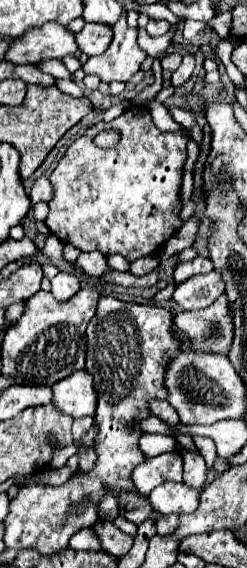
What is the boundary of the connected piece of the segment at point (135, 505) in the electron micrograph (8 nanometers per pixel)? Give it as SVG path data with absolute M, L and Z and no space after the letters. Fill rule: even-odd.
M119 490L119 494L117 494L117 504L119 504L119 514L121 514L125 520L129 520L129 522L133 522L133 524L137 524L137 526L139 526L141 522L145 522L147 518L153 520L153 522L157 522L157 518L159 518L159 514L153 510L151 502L149 502L147 498L143 498L141 494L137 494L137 492Z

